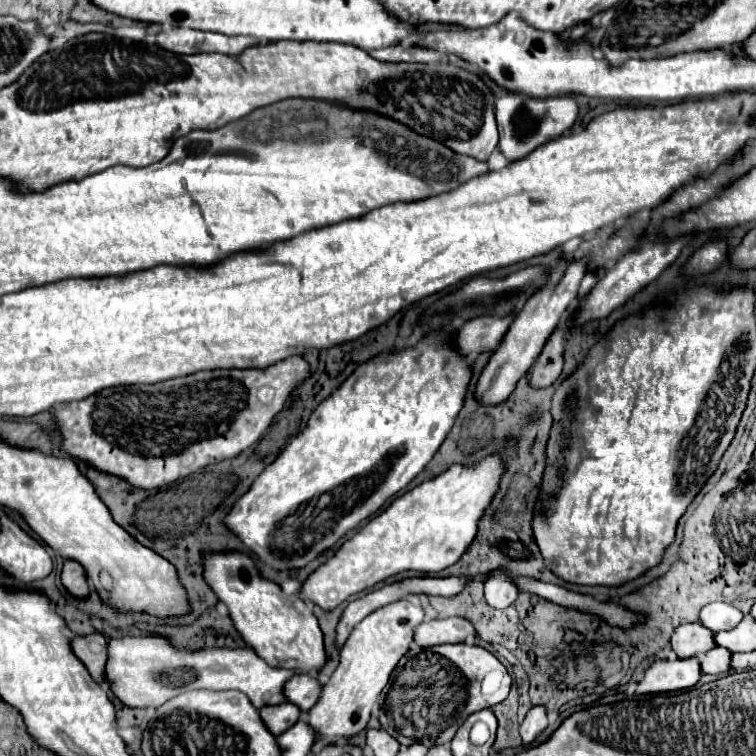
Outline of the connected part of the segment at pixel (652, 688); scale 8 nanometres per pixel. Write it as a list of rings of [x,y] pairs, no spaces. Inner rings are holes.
[[[675,658],[675,660],[655,660],[647,670],[643,680],[637,684],[639,694],[657,694],[671,690],[685,690],[699,682],[701,664],[697,658]]]

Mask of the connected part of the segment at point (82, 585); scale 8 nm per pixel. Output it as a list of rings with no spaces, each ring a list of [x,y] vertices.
[[[65,560],[61,580],[63,580],[63,586],[67,588],[67,592],[75,598],[85,598],[91,592],[87,570],[75,560]]]

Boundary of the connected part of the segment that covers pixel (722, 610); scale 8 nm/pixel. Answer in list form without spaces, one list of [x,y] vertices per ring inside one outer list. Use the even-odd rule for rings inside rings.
[[[711,602],[703,608],[699,620],[703,626],[711,628],[713,632],[721,632],[735,628],[743,620],[743,612],[727,602]]]

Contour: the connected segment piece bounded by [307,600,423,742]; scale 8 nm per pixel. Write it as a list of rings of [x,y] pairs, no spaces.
[[[397,600],[383,608],[377,608],[359,626],[351,632],[343,646],[341,664],[331,674],[327,686],[323,686],[321,700],[311,708],[307,722],[313,728],[319,728],[319,740],[339,742],[361,732],[371,716],[371,708],[391,678],[393,668],[397,666],[399,658],[409,650],[413,642],[415,628],[423,622],[423,608],[409,602]]]

